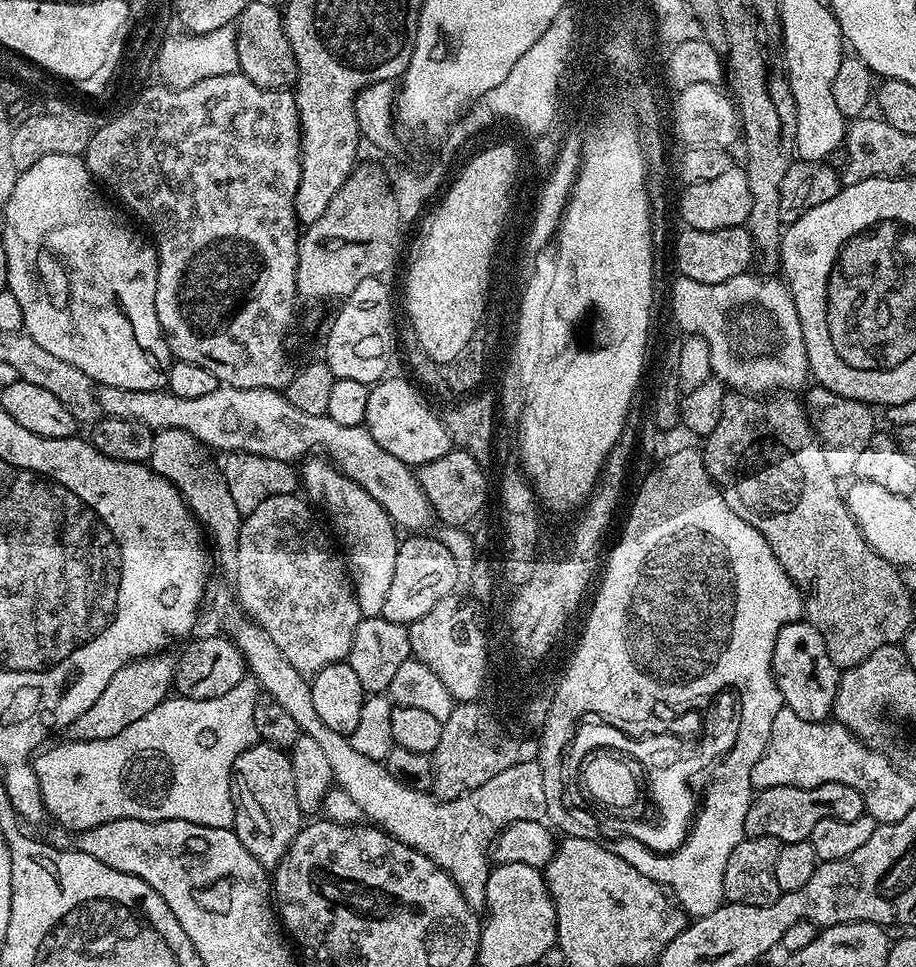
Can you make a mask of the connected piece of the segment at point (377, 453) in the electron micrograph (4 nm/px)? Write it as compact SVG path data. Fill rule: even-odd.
M115 382L105 383L103 386L97 387L96 397L100 403L100 411L104 416L113 416L114 418L130 418L134 422L142 422L146 426L150 426L156 432L162 430L186 430L186 434L194 434L194 438L200 441L205 449L221 448L224 454L234 452L249 452L252 455L262 455L270 459L278 459L289 462L300 462L305 458L311 457L313 454L326 454L327 459L331 460L340 471L345 472L354 482L358 482L362 486L362 490L366 490L366 494L370 494L370 498L374 498L374 502L378 502L385 510L392 523L401 529L412 528L408 530L424 530L428 523L434 520L434 511L430 501L422 490L417 473L413 471L409 465L403 464L398 458L394 458L394 454L390 454L386 450L382 450L382 446L378 446L378 442L374 442L374 438L369 434L367 427L364 426L338 426L338 422L334 422L334 418L329 416L319 416L318 414L302 414L302 410L290 406L290 402L284 397L283 391L274 388L230 388L227 386L218 386L214 390L214 394L205 394L203 398L178 398L173 392L167 390L141 390L139 388L119 388Z

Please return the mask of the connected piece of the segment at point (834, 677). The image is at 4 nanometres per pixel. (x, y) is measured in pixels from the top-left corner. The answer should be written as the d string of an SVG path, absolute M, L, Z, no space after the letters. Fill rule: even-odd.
M799 620L794 623L784 624L775 639L774 650L772 651L772 674L776 680L779 692L784 695L784 703L798 718L807 720L828 720L833 715L832 707L836 701L837 687L840 684L840 669L833 659L816 627L806 620Z

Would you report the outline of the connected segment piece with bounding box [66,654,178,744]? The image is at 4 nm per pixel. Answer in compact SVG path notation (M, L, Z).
M168 655L143 656L140 660L131 660L126 666L122 666L118 674L110 678L106 690L98 694L98 702L94 702L94 706L90 706L86 714L78 714L78 718L74 718L74 722L66 729L67 735L82 744L99 742L102 738L114 738L114 734L126 730L126 726L138 722L138 718L150 714L154 706L169 699L174 688L178 660L175 655Z

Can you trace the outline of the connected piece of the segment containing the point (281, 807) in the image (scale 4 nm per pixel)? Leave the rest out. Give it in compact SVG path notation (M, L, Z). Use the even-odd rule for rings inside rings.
M263 742L242 750L232 767L232 801L236 807L236 837L261 866L266 870L275 869L302 827L298 794L294 794L291 755L285 749Z

